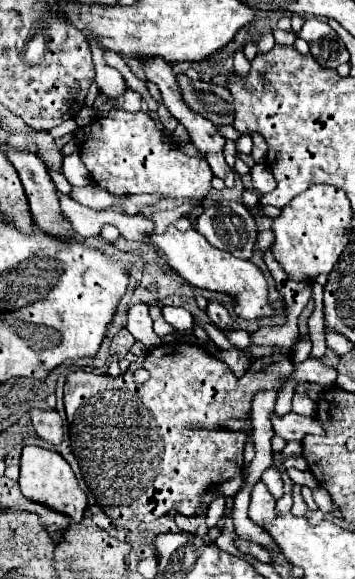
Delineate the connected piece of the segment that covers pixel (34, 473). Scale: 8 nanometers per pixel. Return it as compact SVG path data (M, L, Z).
M23 447L23 455L21 455L21 477L19 477L19 487L21 493L29 499L29 501L37 501L41 505L47 505L49 509L57 511L57 513L65 513L67 517L71 517L73 521L81 521L83 519L83 511L87 507L87 497L81 491L69 463L53 451L41 449L41 447Z

